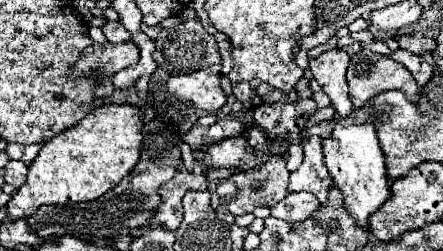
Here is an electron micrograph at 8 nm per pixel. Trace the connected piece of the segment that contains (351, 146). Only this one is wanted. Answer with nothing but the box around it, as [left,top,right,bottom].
[321,122,391,228]

